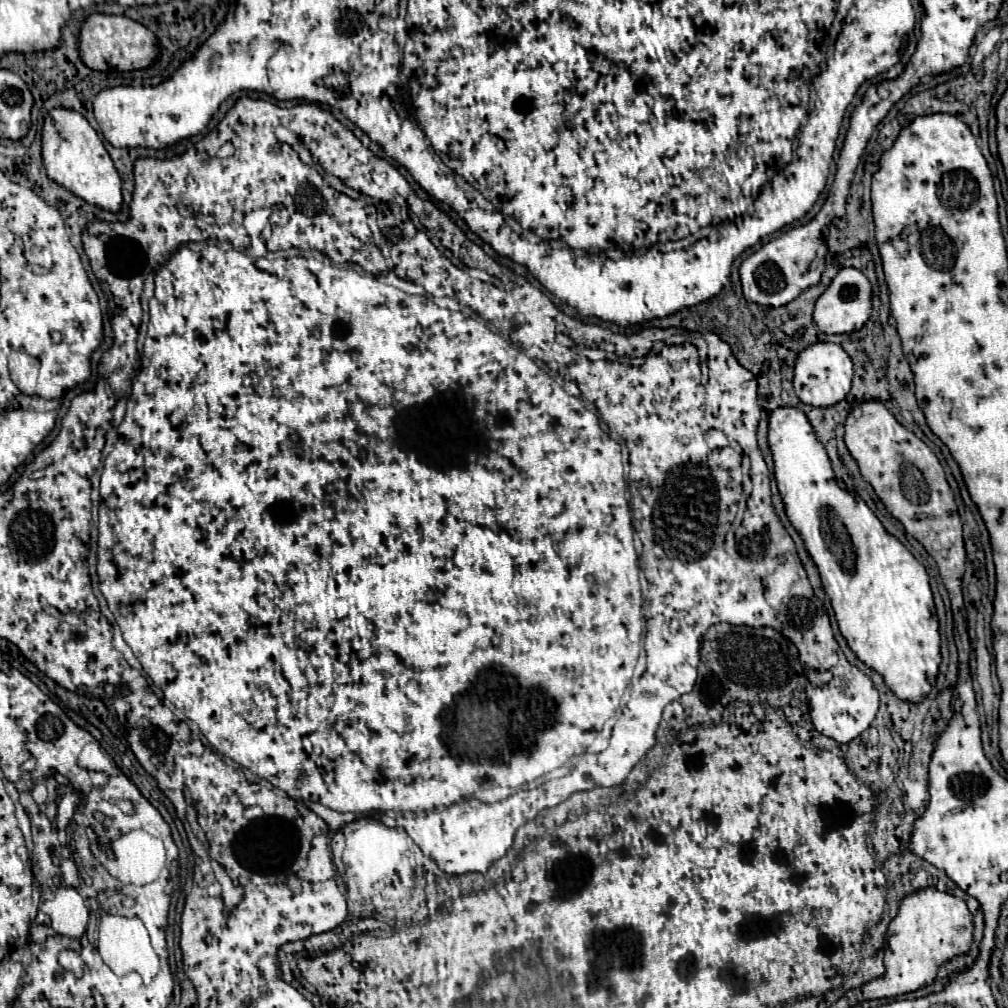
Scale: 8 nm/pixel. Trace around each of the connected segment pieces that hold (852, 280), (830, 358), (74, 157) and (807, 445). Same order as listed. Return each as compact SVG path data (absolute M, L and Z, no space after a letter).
M843 268L831 280L831 286L817 298L813 320L825 334L843 334L859 330L871 316L871 284L857 268Z
M815 342L815 346L807 346L807 350L801 350L799 358L795 360L793 388L803 404L825 408L841 402L847 396L847 392L851 390L851 378L853 378L851 356L839 344Z
M53 108L45 116L41 138L43 138L43 164L51 180L65 186L85 202L99 206L103 210L117 212L121 208L123 202L121 178L113 166L109 152L103 146L103 140L85 120L83 114L69 108Z
M789 406L773 410L769 416L767 440L775 462L773 472L785 506L785 514L791 526L803 538L805 548L821 574L825 594L831 600L839 630L847 640L849 648L865 666L879 672L887 686L899 698L909 702L923 700L933 686L933 678L937 676L941 662L939 622L933 614L935 604L925 568L895 536L891 536L883 528L873 510L861 498L853 498L853 494L845 488L843 480L835 476L827 450L817 438L805 412Z

